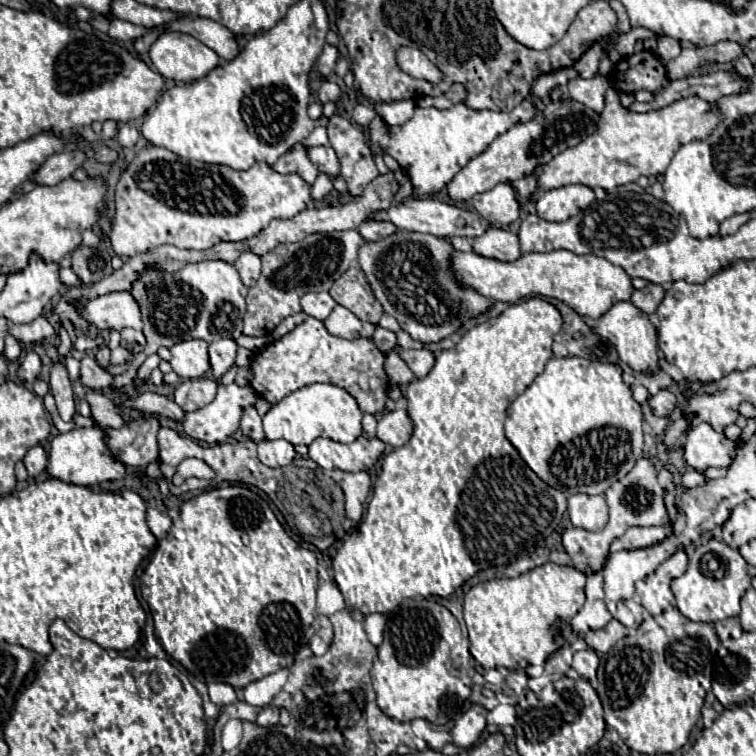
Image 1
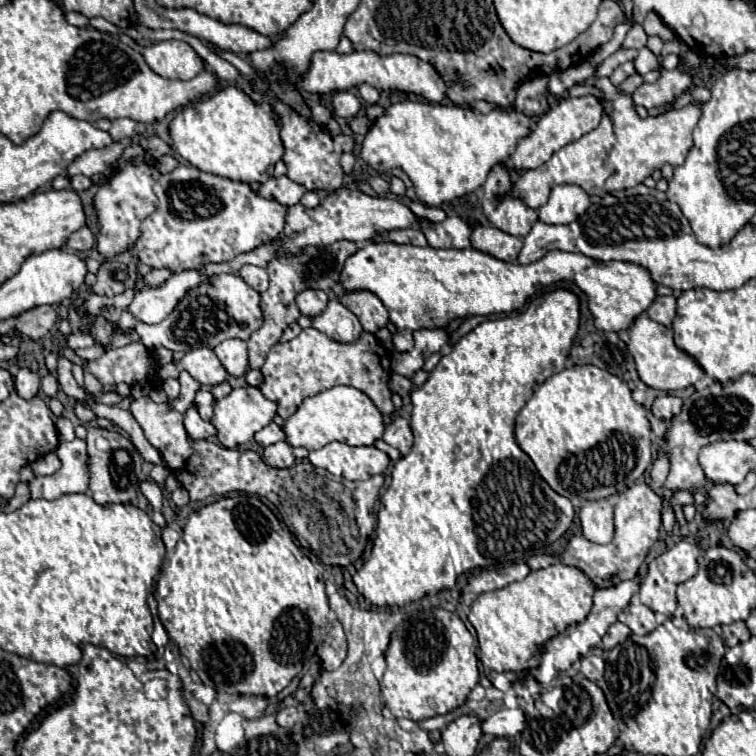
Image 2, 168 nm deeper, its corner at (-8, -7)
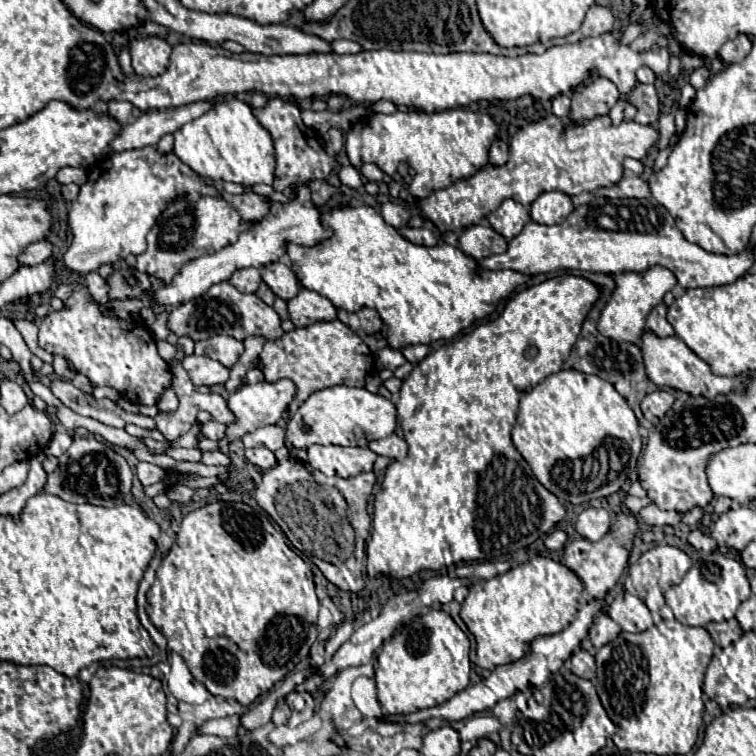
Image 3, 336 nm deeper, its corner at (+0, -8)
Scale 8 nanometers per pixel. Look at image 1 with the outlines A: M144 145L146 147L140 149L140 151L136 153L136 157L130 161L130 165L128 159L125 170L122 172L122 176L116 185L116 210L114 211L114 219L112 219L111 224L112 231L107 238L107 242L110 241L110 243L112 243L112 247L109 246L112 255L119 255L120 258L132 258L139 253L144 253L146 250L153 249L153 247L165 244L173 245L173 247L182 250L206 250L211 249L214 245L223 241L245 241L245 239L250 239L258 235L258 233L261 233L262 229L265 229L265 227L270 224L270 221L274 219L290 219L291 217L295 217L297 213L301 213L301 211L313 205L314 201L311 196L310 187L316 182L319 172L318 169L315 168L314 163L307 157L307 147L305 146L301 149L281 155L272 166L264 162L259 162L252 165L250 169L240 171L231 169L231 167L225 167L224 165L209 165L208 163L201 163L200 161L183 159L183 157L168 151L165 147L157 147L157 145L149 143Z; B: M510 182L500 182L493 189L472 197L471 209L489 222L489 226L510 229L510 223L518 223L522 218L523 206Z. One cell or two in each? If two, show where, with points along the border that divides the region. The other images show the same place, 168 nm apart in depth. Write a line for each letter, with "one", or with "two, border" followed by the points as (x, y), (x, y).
A: two, border (270, 167), (283, 175), (288, 173), (298, 174), (310, 186)
B: one

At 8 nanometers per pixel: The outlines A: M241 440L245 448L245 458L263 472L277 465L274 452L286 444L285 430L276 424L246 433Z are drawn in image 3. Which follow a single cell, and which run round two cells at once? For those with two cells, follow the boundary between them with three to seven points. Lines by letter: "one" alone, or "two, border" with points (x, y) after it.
A: two, border (245, 448), (261, 445), (266, 446), (273, 452)

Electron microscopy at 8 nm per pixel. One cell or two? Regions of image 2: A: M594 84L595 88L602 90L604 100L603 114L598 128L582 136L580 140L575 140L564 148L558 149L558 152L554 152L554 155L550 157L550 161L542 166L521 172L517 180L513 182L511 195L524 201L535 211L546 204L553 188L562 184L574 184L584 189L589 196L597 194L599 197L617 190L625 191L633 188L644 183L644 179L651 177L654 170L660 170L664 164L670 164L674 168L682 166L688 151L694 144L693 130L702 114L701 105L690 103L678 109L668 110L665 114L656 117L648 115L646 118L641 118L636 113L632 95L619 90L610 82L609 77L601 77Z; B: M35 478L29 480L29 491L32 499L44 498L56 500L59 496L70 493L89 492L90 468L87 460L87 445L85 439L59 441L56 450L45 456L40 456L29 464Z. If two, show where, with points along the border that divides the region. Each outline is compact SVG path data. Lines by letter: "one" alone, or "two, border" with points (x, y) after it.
A: one
B: two, border (55, 451), (54, 453), (59, 459), (60, 467), (50, 475), (35, 477)

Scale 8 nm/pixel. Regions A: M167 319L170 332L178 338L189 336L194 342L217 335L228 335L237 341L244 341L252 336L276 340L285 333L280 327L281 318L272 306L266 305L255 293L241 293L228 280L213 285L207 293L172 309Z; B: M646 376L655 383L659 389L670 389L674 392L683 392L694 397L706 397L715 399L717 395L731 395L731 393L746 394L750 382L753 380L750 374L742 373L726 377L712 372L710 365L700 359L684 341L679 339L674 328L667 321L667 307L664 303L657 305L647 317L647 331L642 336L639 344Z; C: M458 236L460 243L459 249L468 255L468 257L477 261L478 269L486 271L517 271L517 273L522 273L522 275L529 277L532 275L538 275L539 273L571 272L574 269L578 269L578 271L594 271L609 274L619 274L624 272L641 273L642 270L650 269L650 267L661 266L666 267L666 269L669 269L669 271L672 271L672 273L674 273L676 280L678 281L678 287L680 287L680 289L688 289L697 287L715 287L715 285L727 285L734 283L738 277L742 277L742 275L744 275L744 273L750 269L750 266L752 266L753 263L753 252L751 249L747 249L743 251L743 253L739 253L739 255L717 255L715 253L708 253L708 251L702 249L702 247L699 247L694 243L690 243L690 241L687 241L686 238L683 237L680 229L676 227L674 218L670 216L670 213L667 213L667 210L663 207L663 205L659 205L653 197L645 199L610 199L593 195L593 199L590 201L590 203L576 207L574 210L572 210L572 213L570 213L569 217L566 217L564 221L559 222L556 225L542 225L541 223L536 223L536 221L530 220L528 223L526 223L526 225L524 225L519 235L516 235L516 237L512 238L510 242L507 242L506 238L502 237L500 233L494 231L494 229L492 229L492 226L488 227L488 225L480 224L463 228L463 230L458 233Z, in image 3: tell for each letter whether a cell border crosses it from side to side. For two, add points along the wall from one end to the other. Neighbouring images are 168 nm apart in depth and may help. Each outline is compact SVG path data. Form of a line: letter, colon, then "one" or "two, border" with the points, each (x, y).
A: one
B: two, border (647, 330), (651, 330), (660, 337), (675, 334)
C: two, border (508, 242), (503, 252), (490, 254), (477, 261)

